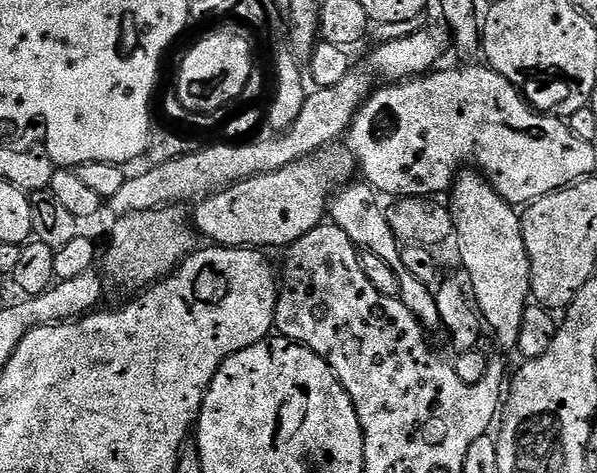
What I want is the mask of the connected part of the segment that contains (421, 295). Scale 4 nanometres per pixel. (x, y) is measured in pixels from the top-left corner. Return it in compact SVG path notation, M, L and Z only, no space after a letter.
M363 181L352 182L350 185L342 188L330 200L330 222L340 227L349 237L349 241L353 241L355 246L359 248L360 252L368 251L373 253L373 257L381 257L381 261L385 261L385 265L389 265L393 269L393 273L397 273L399 298L403 300L405 306L416 315L424 328L438 328L440 321L437 313L435 291L428 284L417 281L417 277L413 277L413 273L409 273L409 269L405 269L401 244L395 238L394 233L391 232L385 207L382 207L378 201L380 202L374 187Z

